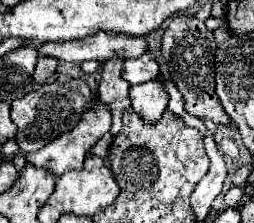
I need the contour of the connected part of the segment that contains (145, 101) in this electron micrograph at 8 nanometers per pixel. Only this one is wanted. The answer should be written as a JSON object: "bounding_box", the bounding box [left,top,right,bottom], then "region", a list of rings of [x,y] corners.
{"bounding_box":[129,79,169,123],"region":[[[161,79],[133,85],[129,89],[129,97],[133,103],[131,107],[149,123],[155,123],[161,117],[161,113],[167,109],[167,101],[169,101],[169,93],[165,91],[165,85]]]}

